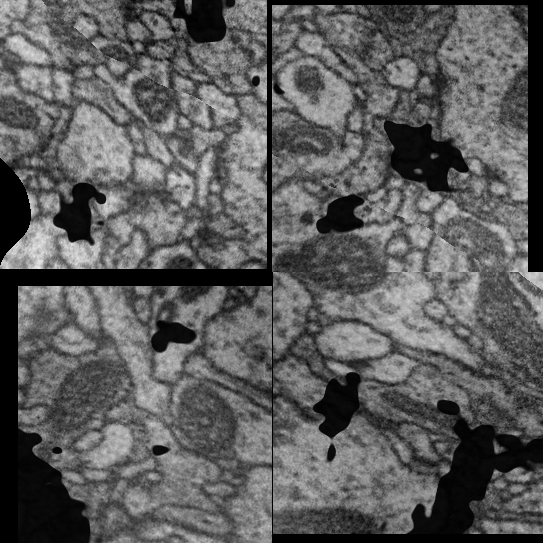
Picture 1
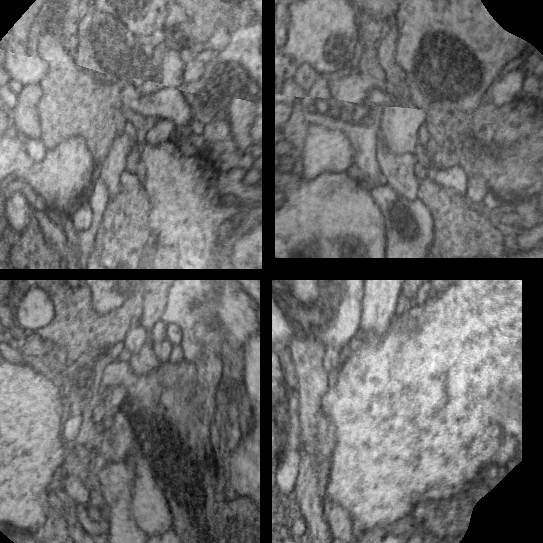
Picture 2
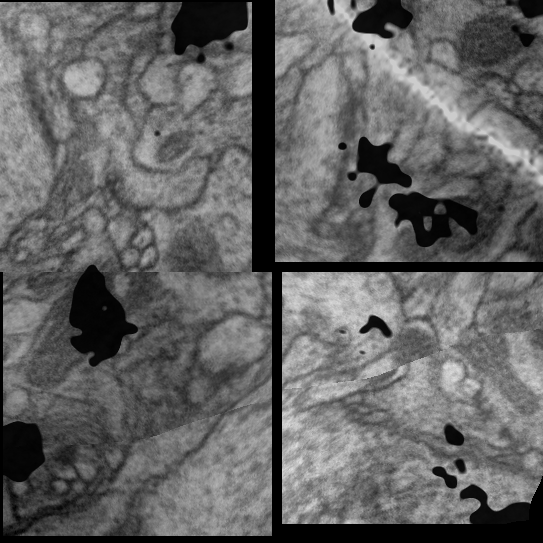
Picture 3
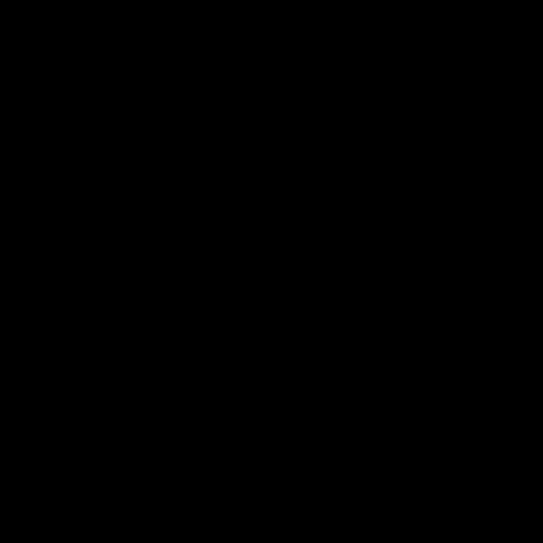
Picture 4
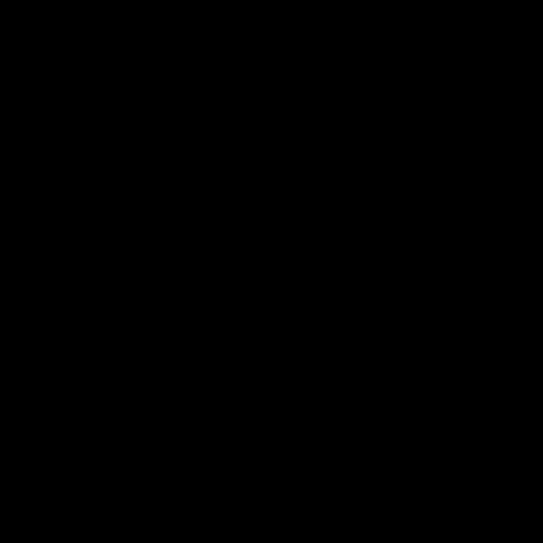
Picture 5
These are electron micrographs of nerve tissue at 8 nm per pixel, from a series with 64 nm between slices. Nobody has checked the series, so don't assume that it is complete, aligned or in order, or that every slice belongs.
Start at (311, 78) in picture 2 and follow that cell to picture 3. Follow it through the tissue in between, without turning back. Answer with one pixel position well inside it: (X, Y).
(434, 124)

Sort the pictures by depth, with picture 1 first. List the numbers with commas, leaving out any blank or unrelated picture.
1, 3, 2

